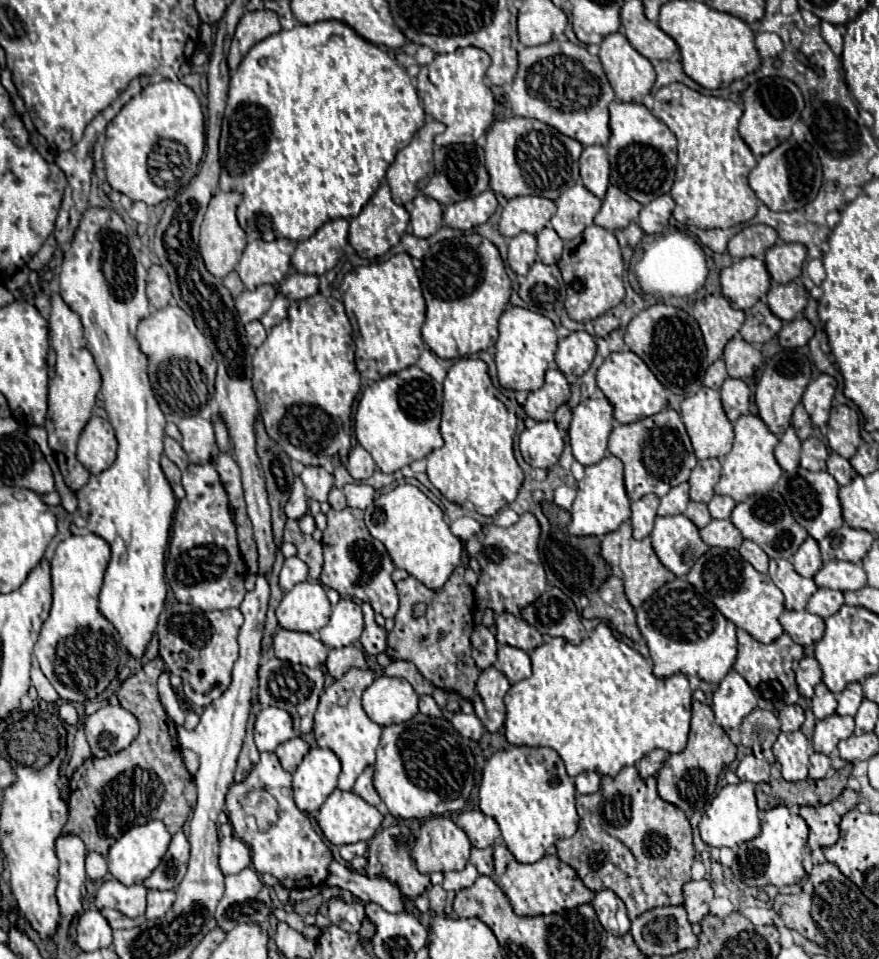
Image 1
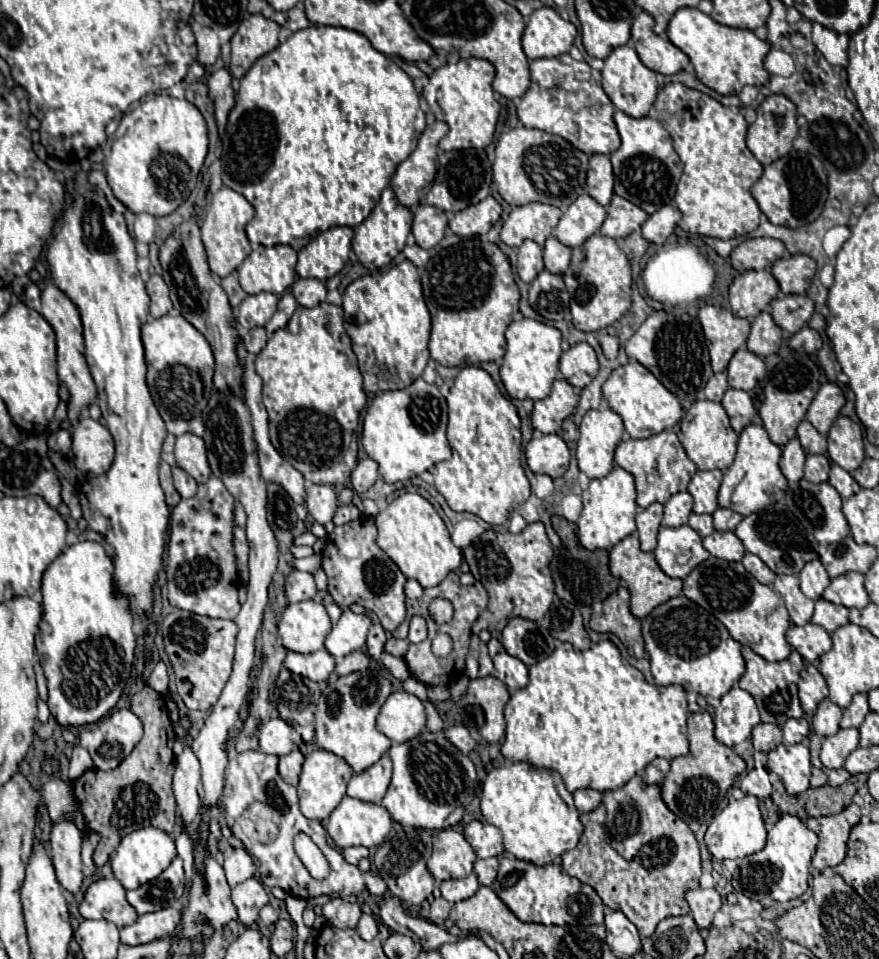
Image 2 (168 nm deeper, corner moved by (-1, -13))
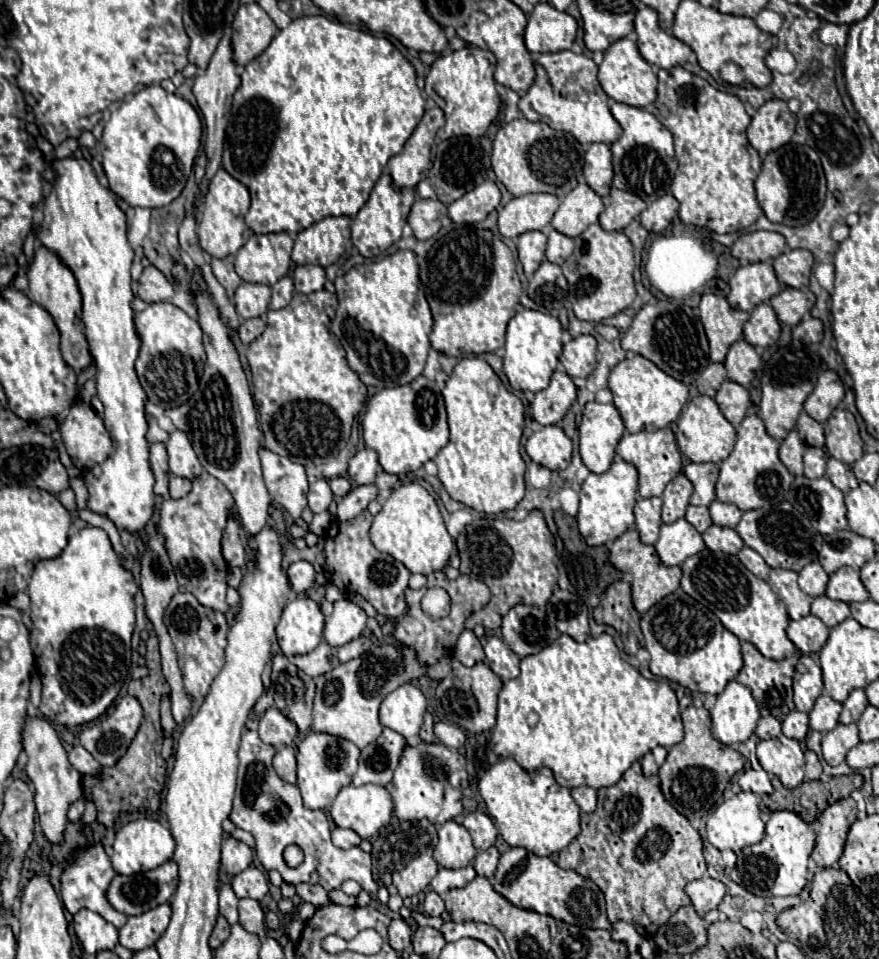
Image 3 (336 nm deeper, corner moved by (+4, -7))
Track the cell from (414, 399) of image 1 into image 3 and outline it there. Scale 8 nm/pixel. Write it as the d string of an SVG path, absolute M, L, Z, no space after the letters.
M425 376L415 378L405 386L383 388L375 392L365 408L363 420L365 446L375 450L379 464L389 474L407 474L433 460L437 452L449 442L447 414L441 390Z

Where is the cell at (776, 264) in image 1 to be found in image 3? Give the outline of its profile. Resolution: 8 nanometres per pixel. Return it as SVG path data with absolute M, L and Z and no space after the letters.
M803 248L787 250L773 260L777 280L791 288L805 288L809 284L811 266L813 266L813 254Z

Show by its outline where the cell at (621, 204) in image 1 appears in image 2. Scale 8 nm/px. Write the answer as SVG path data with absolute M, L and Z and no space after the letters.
M614 196L612 202L606 206L606 220L600 228L600 234L604 236L610 236L614 240L618 238L626 238L628 234L640 230L642 222L648 218L648 214L634 206L632 202L620 198L620 196Z

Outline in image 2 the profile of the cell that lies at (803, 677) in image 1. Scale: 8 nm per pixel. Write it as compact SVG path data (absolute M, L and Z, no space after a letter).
M806 664L800 672L800 680L798 680L798 698L802 702L802 710L806 714L806 718L812 718L816 706L828 696L828 686L824 676L812 666Z

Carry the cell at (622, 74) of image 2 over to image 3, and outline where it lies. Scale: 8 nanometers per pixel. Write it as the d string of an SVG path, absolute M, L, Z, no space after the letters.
M621 38L605 50L605 58L599 66L599 82L609 98L623 102L623 104L629 104L629 106L637 106L637 108L649 106L657 96L655 94L657 76L653 74L651 64L641 58L635 42L629 38Z

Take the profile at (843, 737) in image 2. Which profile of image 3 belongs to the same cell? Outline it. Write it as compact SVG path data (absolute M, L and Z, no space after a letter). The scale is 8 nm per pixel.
M839 724L837 728L825 732L821 740L823 758L829 766L837 766L845 760L847 752L859 744L857 724Z

